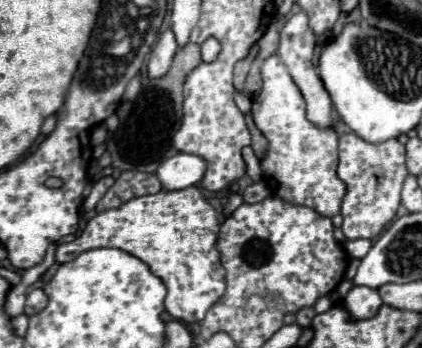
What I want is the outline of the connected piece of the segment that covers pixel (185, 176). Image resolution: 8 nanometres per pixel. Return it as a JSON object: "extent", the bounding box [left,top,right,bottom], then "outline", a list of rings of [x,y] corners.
{"extent":[155,153,207,191],"outline":[[[177,153],[175,157],[171,157],[159,165],[155,175],[161,181],[163,191],[185,189],[185,187],[197,185],[203,179],[205,165],[207,163],[197,155]]]}

